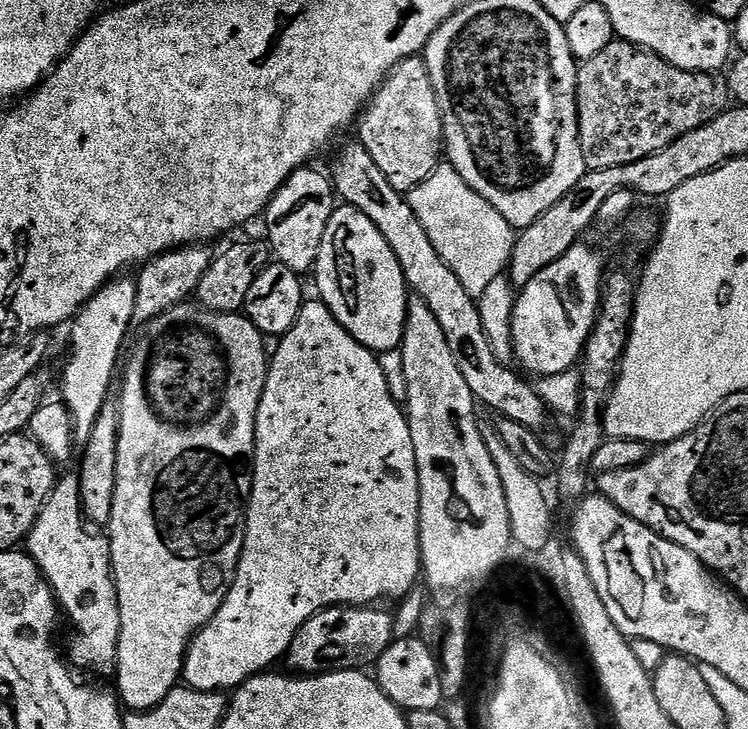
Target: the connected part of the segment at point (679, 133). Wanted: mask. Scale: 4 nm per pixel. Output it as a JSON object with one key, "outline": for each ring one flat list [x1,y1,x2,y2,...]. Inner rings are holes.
{"outline":[[613,38,610,46,576,69,578,138,589,172,642,162,642,158,666,150,690,130,718,118,729,107,727,75,680,70,628,40]]}

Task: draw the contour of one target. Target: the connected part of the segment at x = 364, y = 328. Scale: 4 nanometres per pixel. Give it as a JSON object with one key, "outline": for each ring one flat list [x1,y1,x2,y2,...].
{"outline":[[340,206,333,212,322,238,322,250,318,250,314,275,320,299,359,344,377,354,399,349,406,330,410,289,390,242,382,238,382,230,362,210]]}

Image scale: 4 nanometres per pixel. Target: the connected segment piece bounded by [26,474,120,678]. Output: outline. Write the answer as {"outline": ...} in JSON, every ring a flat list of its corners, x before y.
{"outline":[[61,475,34,526,28,531,26,551,40,567,56,596,63,619,66,624,68,620,72,627,68,636,68,652,66,648,71,667,112,678,116,675,120,611,116,583,112,577,112,546,107,535,100,533,99,536,96,532,99,531,93,530,84,519,79,475]]}

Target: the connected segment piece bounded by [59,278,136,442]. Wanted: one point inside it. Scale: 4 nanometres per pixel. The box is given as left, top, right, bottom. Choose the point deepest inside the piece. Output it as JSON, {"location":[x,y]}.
{"location":[98,330]}

